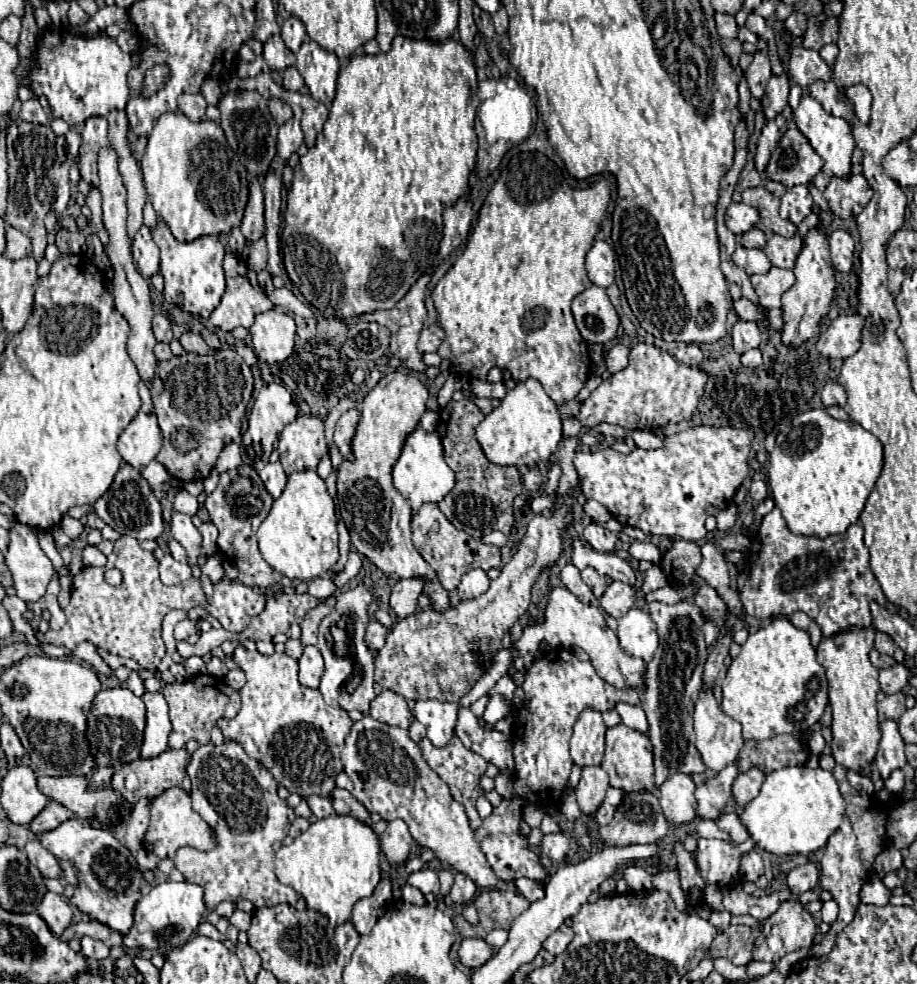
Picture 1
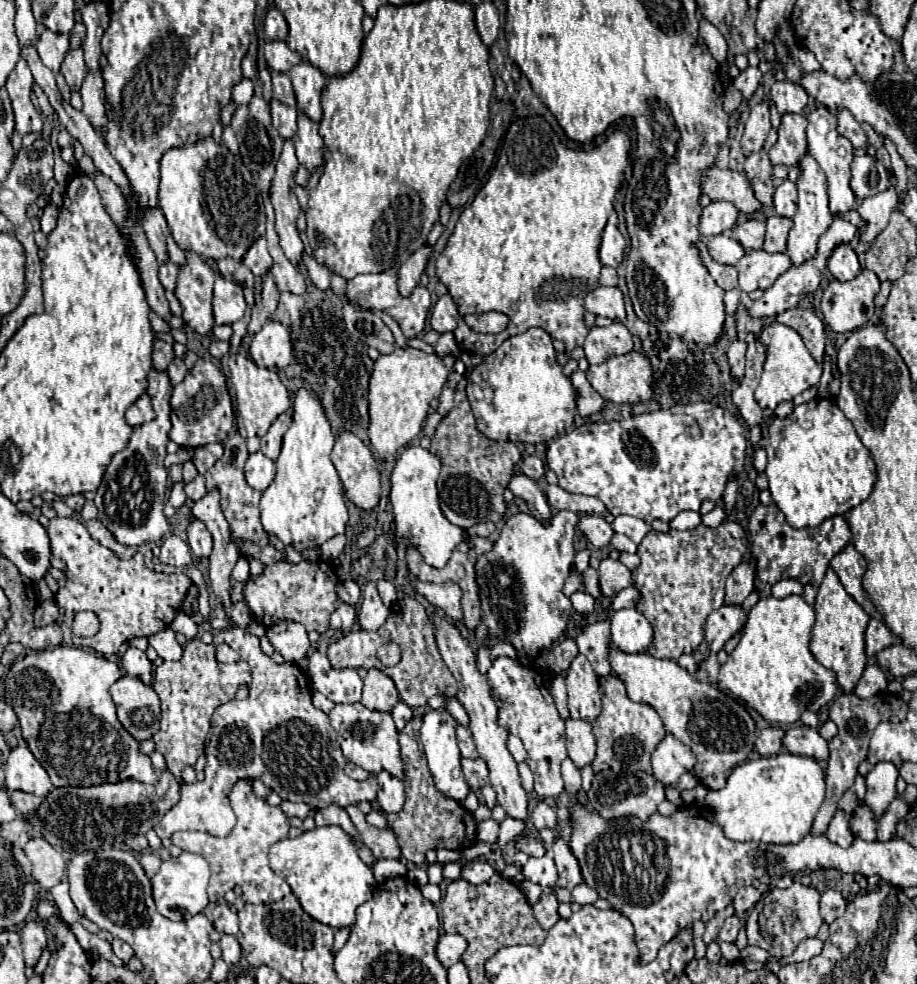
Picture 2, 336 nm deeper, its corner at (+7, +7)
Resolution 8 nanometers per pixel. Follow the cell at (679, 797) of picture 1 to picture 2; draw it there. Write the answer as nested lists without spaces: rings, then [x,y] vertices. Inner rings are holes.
[[[667,734],[657,746],[653,758],[653,776],[665,786],[675,786],[683,772],[693,770],[695,756],[687,746],[683,746],[675,736]]]

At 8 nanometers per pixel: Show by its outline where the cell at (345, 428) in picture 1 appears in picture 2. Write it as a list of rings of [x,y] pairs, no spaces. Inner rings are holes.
[[[341,432],[335,440],[333,452],[331,452],[331,462],[335,464],[343,488],[345,488],[345,496],[359,508],[363,510],[371,510],[377,506],[379,496],[381,496],[381,474],[379,474],[379,462],[373,458],[371,450],[353,434],[353,432]]]

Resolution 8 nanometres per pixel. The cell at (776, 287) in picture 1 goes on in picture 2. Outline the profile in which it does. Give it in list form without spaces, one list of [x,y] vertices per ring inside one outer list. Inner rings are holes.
[[[751,250],[735,264],[735,268],[739,272],[739,288],[743,292],[753,292],[757,288],[771,288],[773,282],[791,268],[791,260],[787,258],[787,254]]]

